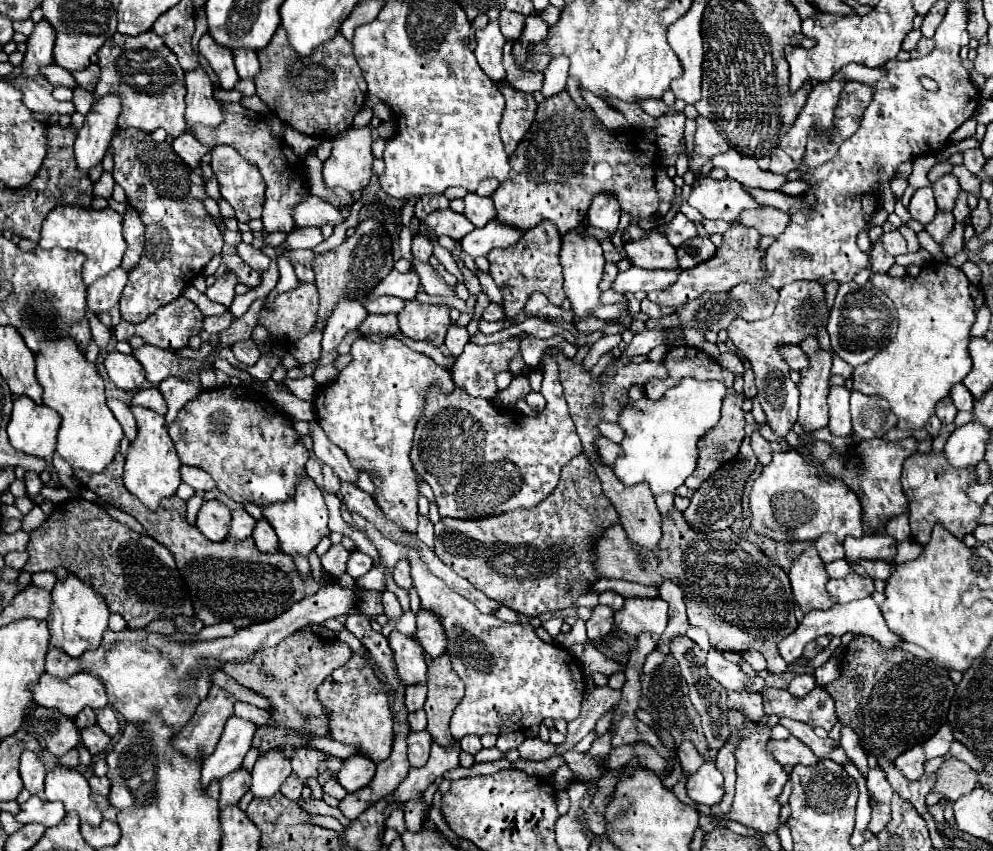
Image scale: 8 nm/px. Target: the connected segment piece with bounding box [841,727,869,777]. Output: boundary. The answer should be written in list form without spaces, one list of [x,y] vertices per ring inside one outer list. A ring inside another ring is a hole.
[[[841,727],[841,747],[845,749],[847,757],[855,763],[855,767],[859,769],[859,773],[865,777],[867,771],[869,771],[869,765],[867,765],[867,755],[855,735],[855,731],[849,731],[847,727]]]

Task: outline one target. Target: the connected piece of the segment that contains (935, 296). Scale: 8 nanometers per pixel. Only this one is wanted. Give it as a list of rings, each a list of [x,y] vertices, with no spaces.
[[[949,263],[927,265],[917,277],[905,275],[897,279],[885,273],[873,273],[869,281],[895,303],[899,329],[891,343],[869,363],[855,367],[851,377],[853,389],[887,399],[891,411],[899,417],[899,429],[923,429],[935,413],[937,401],[947,397],[951,387],[971,371],[969,333],[975,323],[975,305],[969,293],[969,281],[961,269]]]

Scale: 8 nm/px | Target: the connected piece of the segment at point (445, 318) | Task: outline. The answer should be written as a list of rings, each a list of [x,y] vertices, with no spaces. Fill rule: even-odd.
[[[417,299],[405,301],[399,317],[399,329],[417,341],[431,341],[439,347],[451,325],[447,305],[423,305]]]

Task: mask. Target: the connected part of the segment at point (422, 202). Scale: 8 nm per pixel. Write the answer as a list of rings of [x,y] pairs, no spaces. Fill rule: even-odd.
[[[444,195],[424,196],[415,205],[414,215],[420,220],[433,211],[449,208],[450,201]]]

